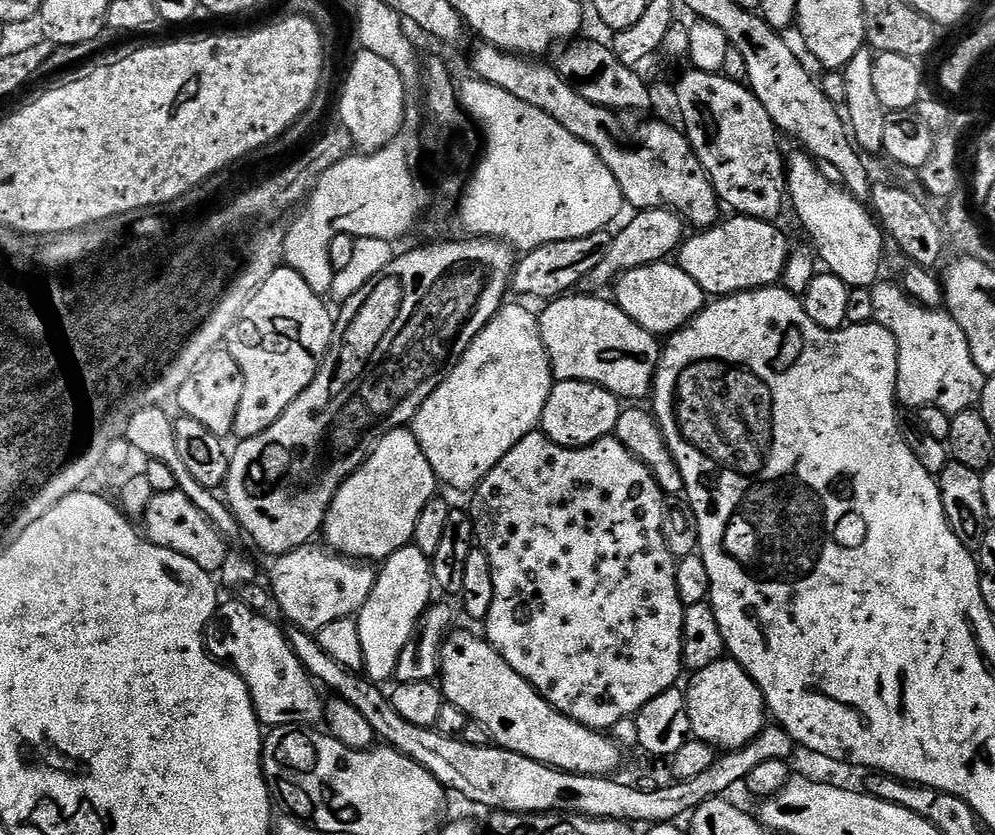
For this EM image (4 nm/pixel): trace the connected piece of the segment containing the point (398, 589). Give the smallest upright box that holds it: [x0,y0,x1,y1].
[355,544,433,682]

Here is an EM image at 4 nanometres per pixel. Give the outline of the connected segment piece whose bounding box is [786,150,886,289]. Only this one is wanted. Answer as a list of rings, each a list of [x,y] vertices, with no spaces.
[[[796,150],[793,156],[787,157],[786,175],[790,208],[796,211],[801,226],[808,231],[808,236],[812,239],[811,247],[819,263],[827,271],[842,278],[849,289],[872,288],[881,279],[880,263],[884,260],[884,244],[886,245],[885,233],[874,219],[873,213],[839,183],[831,184],[828,181],[829,173],[803,150]]]

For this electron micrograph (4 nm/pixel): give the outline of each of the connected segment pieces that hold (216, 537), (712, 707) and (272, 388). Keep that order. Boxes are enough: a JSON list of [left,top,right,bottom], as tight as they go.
[[142,489,229,573],[686,658,766,750],[226,266,336,441]]

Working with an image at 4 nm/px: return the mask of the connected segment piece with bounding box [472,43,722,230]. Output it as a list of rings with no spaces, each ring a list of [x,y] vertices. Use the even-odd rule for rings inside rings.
[[[481,43],[479,47],[472,52],[472,68],[476,71],[473,72],[475,79],[485,80],[488,84],[498,86],[502,90],[514,94],[514,98],[522,98],[522,102],[550,114],[550,118],[554,118],[554,122],[558,122],[558,126],[562,126],[570,134],[574,134],[574,138],[586,142],[586,146],[593,148],[598,154],[598,158],[602,158],[602,162],[606,162],[606,170],[610,170],[610,174],[614,174],[627,203],[634,205],[639,210],[671,208],[672,211],[679,212],[691,227],[693,224],[692,228],[696,230],[708,229],[721,219],[720,198],[717,196],[702,162],[698,162],[698,154],[694,154],[687,136],[679,127],[671,128],[670,125],[663,124],[660,120],[652,120],[644,128],[644,144],[627,144],[624,141],[624,128],[620,125],[621,117],[611,108],[603,108],[594,102],[586,102],[586,98],[582,98],[582,94],[575,92],[560,77],[559,72],[551,63],[540,64],[544,62],[536,58],[521,58],[513,53],[504,52],[493,44]]]

